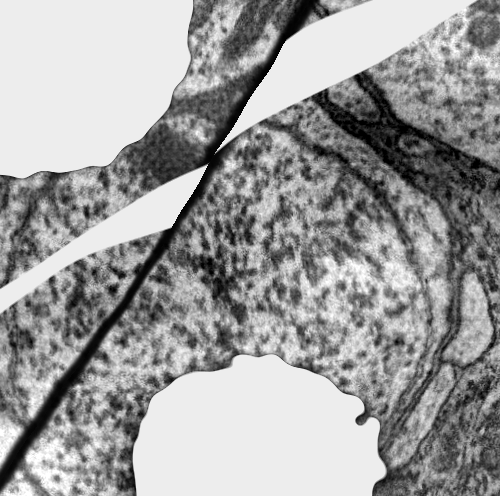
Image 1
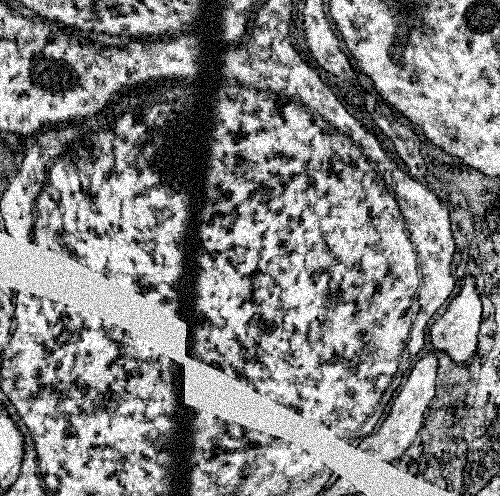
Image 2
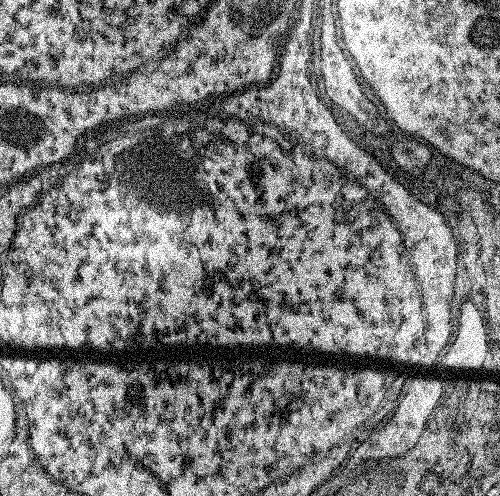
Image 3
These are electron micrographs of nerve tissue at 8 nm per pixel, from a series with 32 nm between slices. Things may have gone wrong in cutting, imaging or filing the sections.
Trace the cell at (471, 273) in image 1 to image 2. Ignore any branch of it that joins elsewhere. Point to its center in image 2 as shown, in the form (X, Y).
(455, 333)

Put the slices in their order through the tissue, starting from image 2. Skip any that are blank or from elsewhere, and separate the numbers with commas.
2, 3, 1

